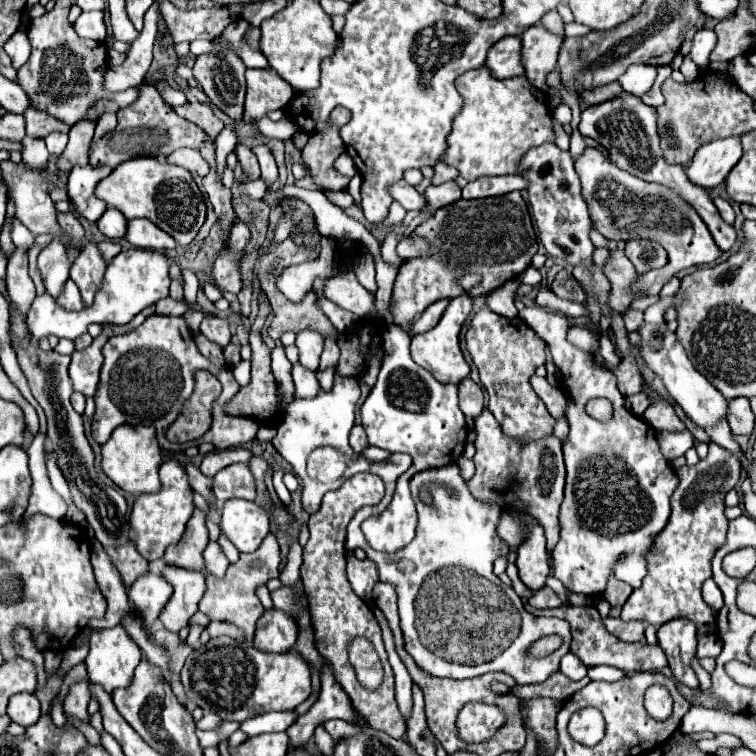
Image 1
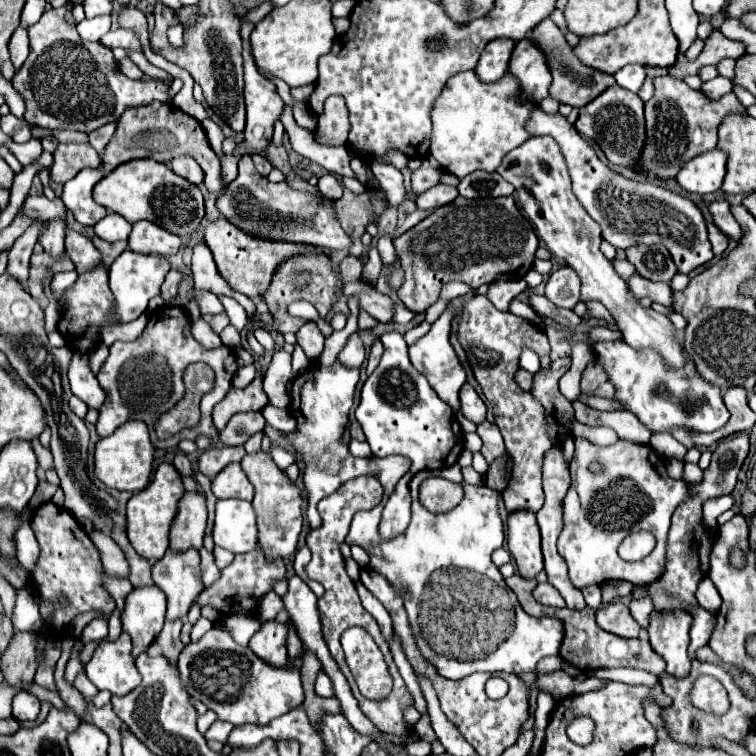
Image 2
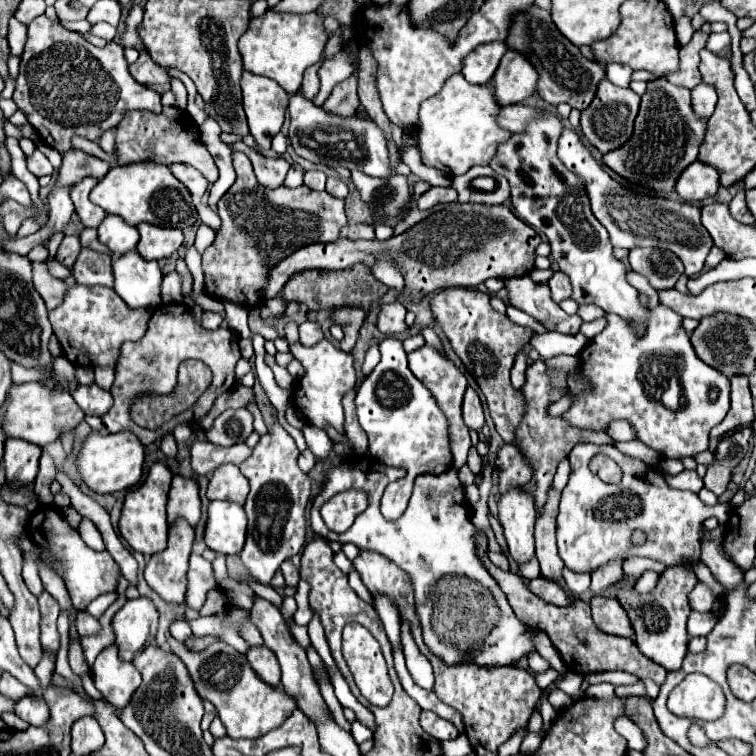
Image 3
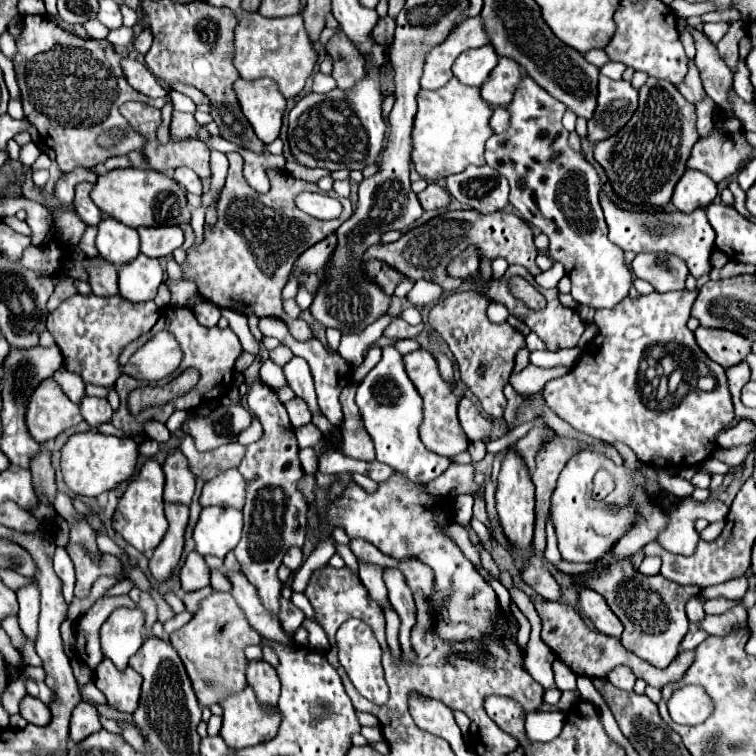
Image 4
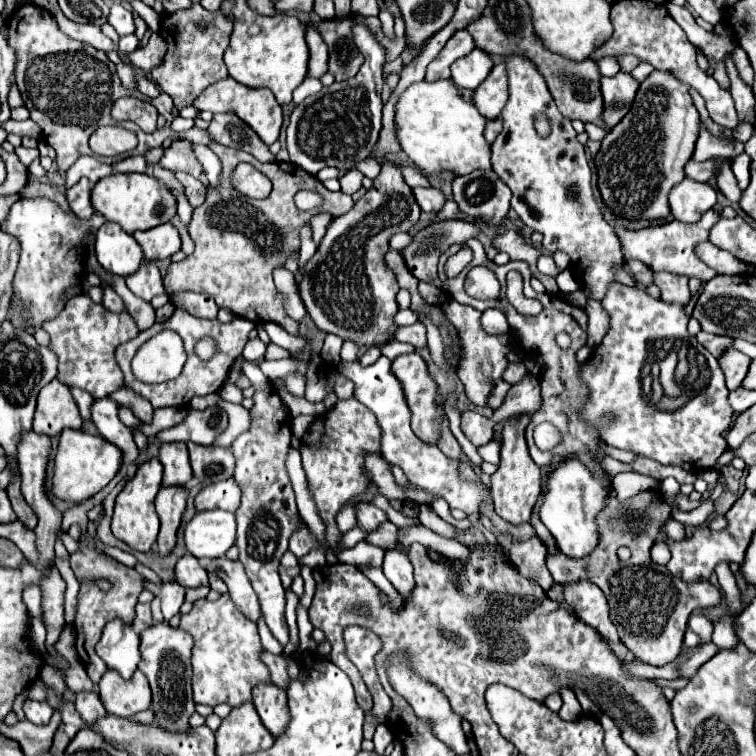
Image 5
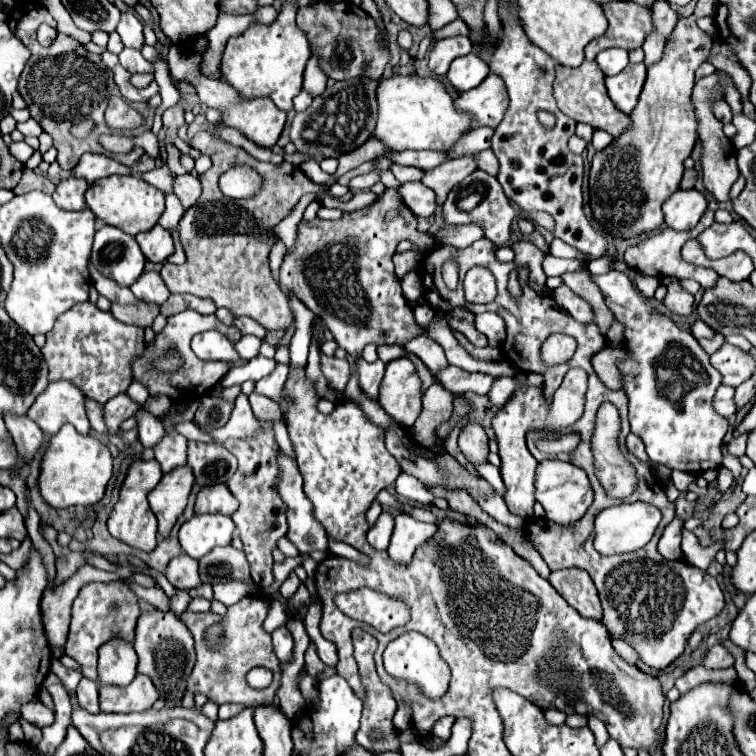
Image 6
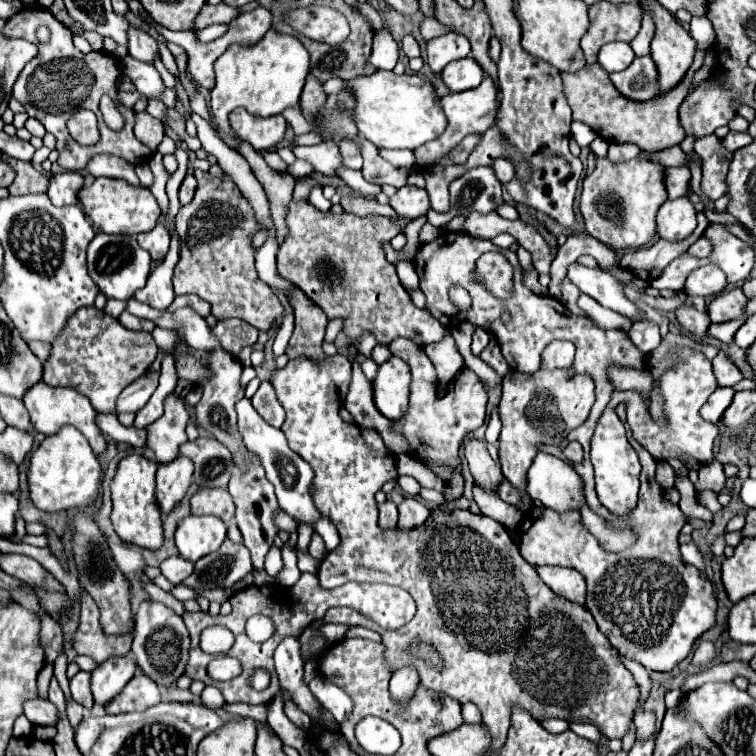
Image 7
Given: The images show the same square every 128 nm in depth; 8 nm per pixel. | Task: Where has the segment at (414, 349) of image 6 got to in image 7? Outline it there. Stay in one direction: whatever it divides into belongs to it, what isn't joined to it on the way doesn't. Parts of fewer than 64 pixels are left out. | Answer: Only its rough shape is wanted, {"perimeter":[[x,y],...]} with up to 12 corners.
{"perimeter":[[450,334],[424,346],[440,384],[448,384],[464,368]]}

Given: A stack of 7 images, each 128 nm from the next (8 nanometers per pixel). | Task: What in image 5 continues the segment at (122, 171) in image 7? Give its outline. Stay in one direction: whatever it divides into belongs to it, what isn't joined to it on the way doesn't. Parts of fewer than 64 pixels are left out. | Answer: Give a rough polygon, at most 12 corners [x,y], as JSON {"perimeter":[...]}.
{"perimeter":[[82,156],[66,172],[66,188],[82,176],[96,184],[112,174],[108,164]]}

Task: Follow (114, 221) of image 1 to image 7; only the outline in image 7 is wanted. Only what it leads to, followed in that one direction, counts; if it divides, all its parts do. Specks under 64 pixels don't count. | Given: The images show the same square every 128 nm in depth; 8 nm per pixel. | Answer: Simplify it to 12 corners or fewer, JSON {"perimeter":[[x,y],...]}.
{"perimeter":[[98,232],[88,274],[106,298],[146,284],[150,254],[136,236]]}

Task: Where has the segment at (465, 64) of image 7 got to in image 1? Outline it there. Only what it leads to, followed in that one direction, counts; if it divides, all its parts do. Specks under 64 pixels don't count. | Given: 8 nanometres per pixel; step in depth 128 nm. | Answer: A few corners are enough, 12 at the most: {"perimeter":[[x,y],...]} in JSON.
{"perimeter":[[520,38],[498,40],[486,58],[496,78],[524,76]]}

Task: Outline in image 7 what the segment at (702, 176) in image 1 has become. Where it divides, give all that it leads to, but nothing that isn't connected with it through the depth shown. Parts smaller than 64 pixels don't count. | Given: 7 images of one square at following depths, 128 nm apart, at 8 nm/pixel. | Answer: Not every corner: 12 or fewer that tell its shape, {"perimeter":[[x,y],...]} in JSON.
{"perimeter":[[688,196],[666,200],[658,210],[658,236],[684,240],[696,228]]}

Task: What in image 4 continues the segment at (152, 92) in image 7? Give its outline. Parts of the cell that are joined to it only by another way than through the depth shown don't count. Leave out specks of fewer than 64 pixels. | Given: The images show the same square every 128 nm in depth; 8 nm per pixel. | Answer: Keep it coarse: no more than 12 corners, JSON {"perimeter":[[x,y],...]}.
{"perimeter":[[132,28],[110,30],[106,40],[126,46],[134,38]]}

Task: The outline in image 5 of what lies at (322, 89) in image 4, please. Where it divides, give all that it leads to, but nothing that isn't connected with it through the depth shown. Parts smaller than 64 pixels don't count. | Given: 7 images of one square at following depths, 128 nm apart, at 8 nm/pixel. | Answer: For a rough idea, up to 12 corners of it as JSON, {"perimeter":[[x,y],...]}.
{"perimeter":[[306,78],[294,90],[294,104],[322,90],[318,78]]}

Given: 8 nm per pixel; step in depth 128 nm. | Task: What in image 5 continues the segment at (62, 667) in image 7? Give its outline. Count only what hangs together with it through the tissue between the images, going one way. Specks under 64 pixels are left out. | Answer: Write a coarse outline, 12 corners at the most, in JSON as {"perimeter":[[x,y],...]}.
{"perimeter":[[24,586],[24,604],[42,620],[40,588]]}

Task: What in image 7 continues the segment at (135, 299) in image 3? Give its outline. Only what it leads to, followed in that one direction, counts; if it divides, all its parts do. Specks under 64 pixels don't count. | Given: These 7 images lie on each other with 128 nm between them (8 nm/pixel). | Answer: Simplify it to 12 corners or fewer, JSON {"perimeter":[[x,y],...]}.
{"perimeter":[[171,237],[166,260],[134,296],[156,310],[174,300],[172,270],[180,239]]}

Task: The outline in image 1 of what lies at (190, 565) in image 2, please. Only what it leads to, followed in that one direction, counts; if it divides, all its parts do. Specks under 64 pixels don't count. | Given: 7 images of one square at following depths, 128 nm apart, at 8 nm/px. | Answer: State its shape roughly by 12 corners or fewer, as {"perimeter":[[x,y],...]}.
{"perimeter":[[166,566],[162,576],[174,594],[160,612],[170,632],[196,614],[206,590],[204,576]]}

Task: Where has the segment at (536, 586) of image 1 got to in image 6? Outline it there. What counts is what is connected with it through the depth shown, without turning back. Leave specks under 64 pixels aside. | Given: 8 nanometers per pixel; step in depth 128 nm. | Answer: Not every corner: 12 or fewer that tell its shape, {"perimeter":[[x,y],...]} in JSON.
{"perimeter":[[568,370],[548,406],[518,390],[492,420],[508,510],[532,518],[538,462],[526,432],[582,416],[586,372]]}

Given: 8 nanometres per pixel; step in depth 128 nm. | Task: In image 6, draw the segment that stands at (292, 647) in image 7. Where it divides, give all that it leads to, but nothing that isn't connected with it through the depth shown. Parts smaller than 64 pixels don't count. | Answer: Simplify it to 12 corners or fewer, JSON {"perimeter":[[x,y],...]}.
{"perimeter":[[286,626],[272,632],[278,660],[290,660],[292,634]]}

